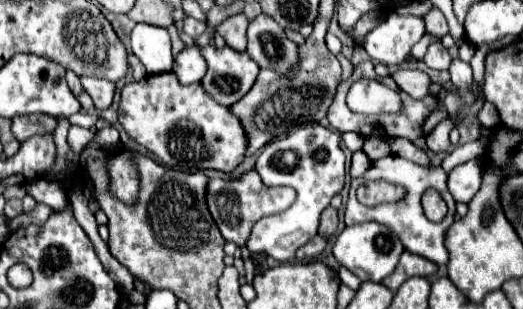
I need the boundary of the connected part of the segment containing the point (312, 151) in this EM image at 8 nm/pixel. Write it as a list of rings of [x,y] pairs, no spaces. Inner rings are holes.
[[[304,123],[292,129],[286,137],[270,141],[256,161],[256,171],[266,185],[288,185],[296,189],[296,201],[282,213],[260,219],[246,241],[252,255],[264,253],[278,261],[292,261],[296,251],[318,233],[318,223],[324,207],[344,187],[344,151],[340,149],[340,133],[320,123]]]

